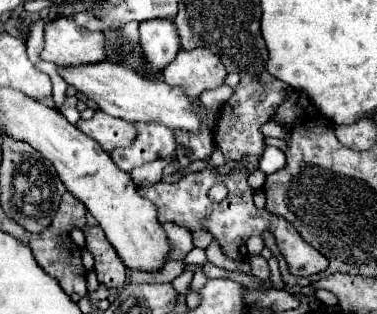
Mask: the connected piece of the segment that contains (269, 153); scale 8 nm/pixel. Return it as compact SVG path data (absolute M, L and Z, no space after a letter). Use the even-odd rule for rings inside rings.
M267 146L259 158L259 170L263 170L265 174L271 174L271 172L277 172L281 166L285 164L285 154L283 150L279 148L273 148L273 146Z

